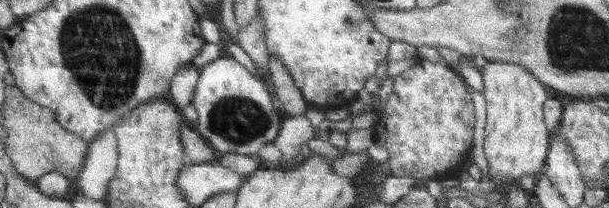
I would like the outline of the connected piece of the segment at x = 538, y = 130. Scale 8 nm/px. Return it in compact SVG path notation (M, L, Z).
M489 62L480 69L485 99L483 152L494 189L518 183L525 173L537 175L544 167L550 135L544 123L542 105L550 97L547 87L519 64Z

